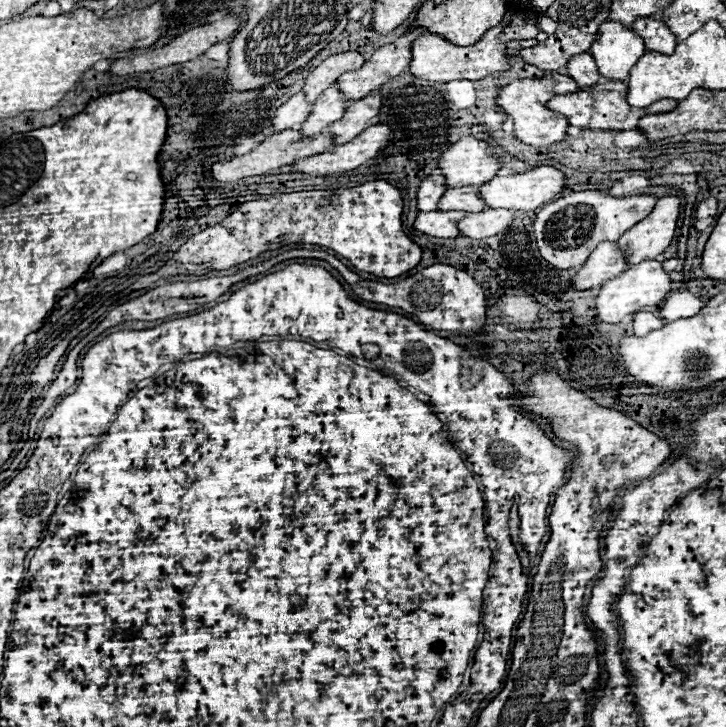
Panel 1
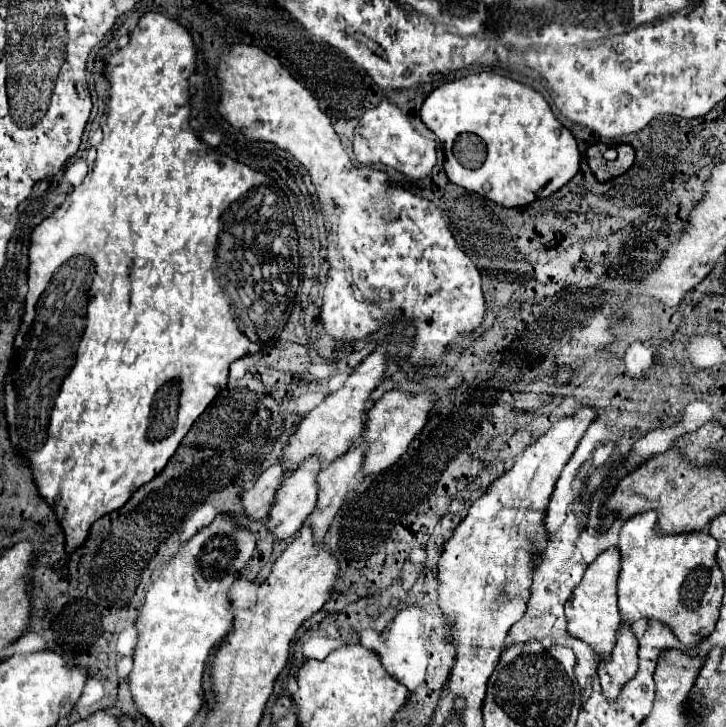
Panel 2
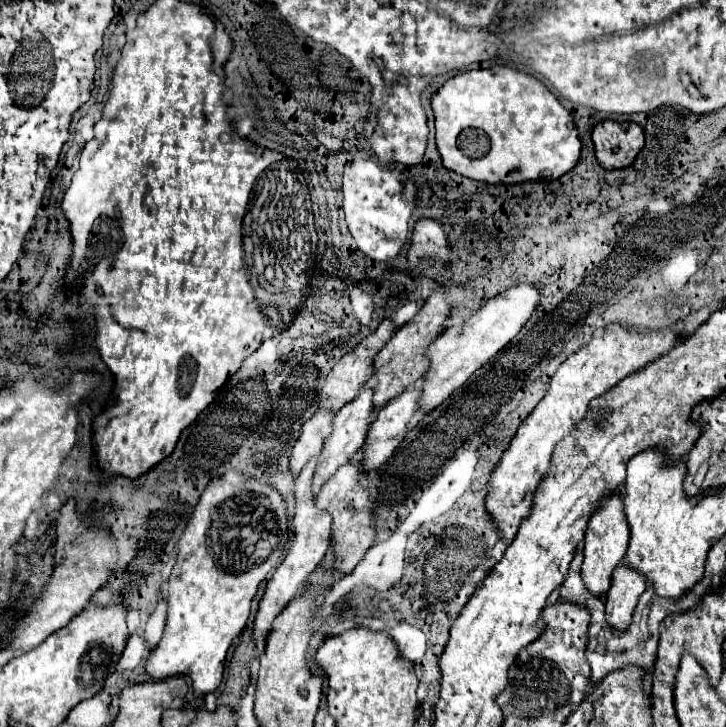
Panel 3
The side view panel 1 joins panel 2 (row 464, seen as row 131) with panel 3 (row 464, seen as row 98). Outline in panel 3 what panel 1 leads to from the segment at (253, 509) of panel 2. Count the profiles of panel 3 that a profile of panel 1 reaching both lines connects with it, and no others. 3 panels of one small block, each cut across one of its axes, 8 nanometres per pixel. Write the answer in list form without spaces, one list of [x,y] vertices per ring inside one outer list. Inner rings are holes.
[[[316,412],[302,428],[302,434],[296,440],[296,446],[292,448],[292,458],[290,458],[290,472],[294,476],[300,474],[304,464],[312,458],[318,456],[322,450],[324,438],[332,432],[332,414],[330,412]]]

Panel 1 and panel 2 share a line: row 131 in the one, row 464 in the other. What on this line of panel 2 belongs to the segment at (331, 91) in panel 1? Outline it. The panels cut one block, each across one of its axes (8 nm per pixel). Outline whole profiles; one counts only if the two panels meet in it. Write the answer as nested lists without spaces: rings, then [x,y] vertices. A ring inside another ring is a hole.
[[[312,456],[312,458],[306,458],[296,470],[292,470],[290,476],[282,482],[282,486],[280,486],[280,490],[276,494],[276,504],[274,504],[272,512],[268,514],[268,528],[276,534],[276,538],[286,540],[286,538],[294,536],[302,528],[308,514],[316,508],[316,500],[318,500],[316,476],[318,476],[320,470],[322,470],[320,458]]]

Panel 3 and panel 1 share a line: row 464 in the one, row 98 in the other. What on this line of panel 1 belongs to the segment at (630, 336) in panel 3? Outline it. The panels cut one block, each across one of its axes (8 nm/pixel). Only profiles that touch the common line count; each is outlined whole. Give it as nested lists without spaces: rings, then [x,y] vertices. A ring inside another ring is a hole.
[[[554,74],[552,78],[524,78],[500,88],[496,104],[514,120],[514,136],[520,142],[528,146],[548,146],[552,142],[564,140],[568,120],[562,118],[560,114],[552,114],[552,110],[548,110],[544,104],[556,94],[568,94],[578,90],[580,88],[576,86],[576,82],[572,82],[572,78],[562,74]]]

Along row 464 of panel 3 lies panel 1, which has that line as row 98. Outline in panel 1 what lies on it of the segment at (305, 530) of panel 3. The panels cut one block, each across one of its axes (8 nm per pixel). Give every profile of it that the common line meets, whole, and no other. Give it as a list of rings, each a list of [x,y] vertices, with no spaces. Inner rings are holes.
[[[342,52],[342,54],[328,56],[314,72],[310,72],[302,92],[306,94],[308,102],[314,102],[328,86],[332,86],[340,78],[340,74],[348,70],[356,70],[362,64],[364,58],[358,52]]]

